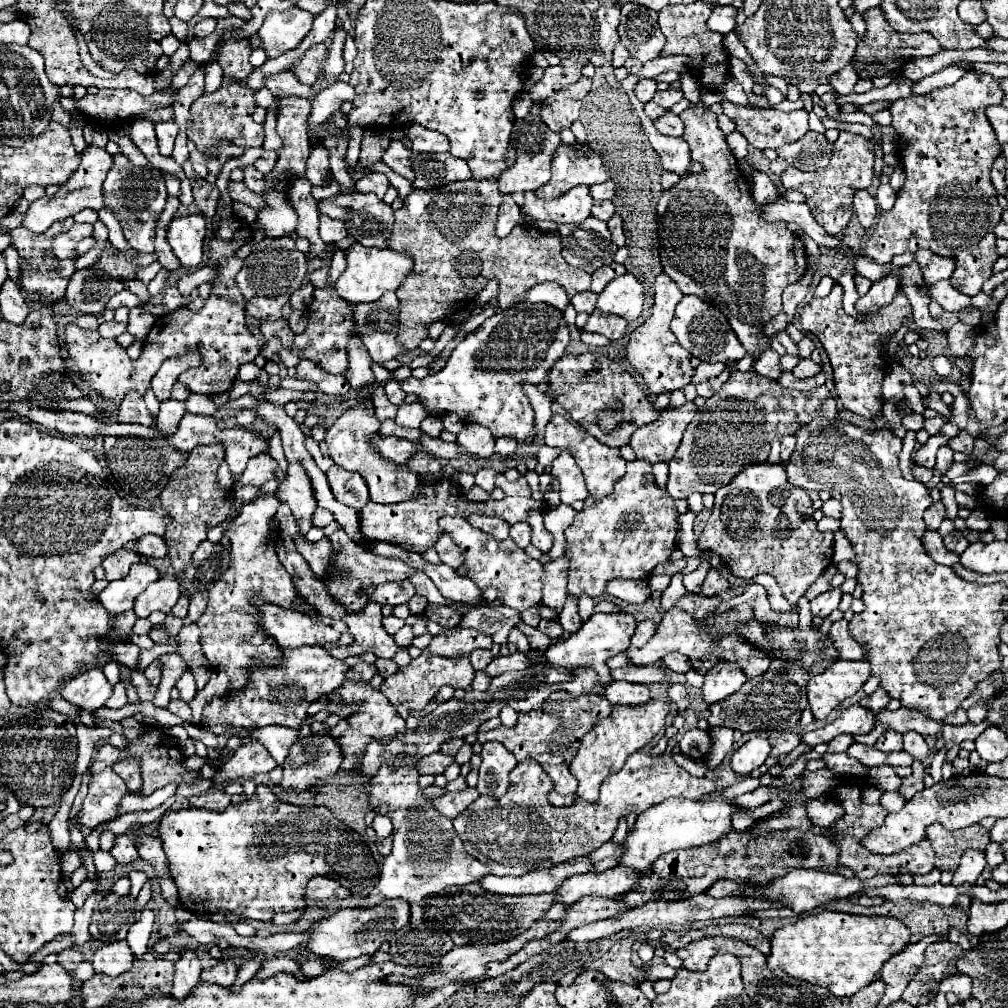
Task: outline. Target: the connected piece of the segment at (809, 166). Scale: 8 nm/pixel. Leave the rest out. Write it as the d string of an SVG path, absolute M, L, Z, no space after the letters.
M807 132L801 140L777 148L779 158L803 172L815 172L825 168L831 160L831 152L833 144L829 144L825 136L817 132Z

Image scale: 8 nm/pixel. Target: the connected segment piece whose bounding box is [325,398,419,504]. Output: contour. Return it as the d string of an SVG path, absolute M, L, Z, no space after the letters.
M361 398L353 408L343 412L343 416L335 420L335 424L327 430L325 442L329 448L329 456L337 466L345 470L355 470L363 476L363 480L367 482L371 500L377 500L379 504L393 504L393 502L407 500L409 496L415 494L415 488L419 486L419 476L413 474L407 466L393 464L379 454L379 450L371 444L371 438L379 432L379 426L381 422L375 416L373 402L369 398Z

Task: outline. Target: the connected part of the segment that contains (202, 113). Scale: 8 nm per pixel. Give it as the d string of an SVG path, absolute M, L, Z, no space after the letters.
M227 84L221 86L217 92L213 94L203 94L199 96L193 104L191 104L191 114L187 120L187 138L191 142L195 142L195 146L205 154L211 156L213 162L217 162L217 166L207 166L211 174L219 176L223 170L223 164L217 160L217 154L213 148L217 146L217 142L227 140L235 146L243 146L243 148L251 148L251 146L263 146L263 126L255 124L251 114L255 110L255 100L253 100L253 90L245 88L245 84Z

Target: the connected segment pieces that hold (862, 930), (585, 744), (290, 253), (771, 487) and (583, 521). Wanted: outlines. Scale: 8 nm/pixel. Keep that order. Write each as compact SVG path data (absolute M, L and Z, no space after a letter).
M823 910L819 914L797 920L797 924L789 924L777 930L771 940L771 954L767 958L767 966L771 970L781 968L789 976L807 980L809 984L825 986L835 996L851 996L877 978L883 964L909 944L909 936L911 936L909 928L901 920L891 918L891 916L887 918L885 916L853 916L853 914Z
M653 700L649 704L637 706L637 708L625 708L625 706L615 706L611 716L601 720L581 742L581 748L577 756L571 762L571 774L579 780L577 794L585 802L599 802L599 786L601 782L613 774L619 772L631 752L641 750L647 746L665 726L665 718L669 714L669 704L663 700Z
M291 236L279 238L265 238L257 242L251 254L243 260L243 268L235 276L235 286L239 288L241 296L245 298L247 314L257 320L281 320L283 306L289 302L291 294L301 288L303 278L307 272L305 254L295 248L295 240Z
M763 462L751 464L715 492L713 514L697 546L721 554L737 578L755 578L761 572L771 574L785 600L797 604L823 570L831 566L833 532L823 534L817 530L807 490L789 484L783 464Z
M647 460L627 462L627 474L617 482L617 488L609 496L589 496L585 500L585 508L577 512L575 522L565 530L567 540L567 560L569 560L569 586L567 592L575 598L587 594L591 598L599 598L605 594L605 586L615 578L649 578L651 570L667 562L673 548L678 527L677 510L674 500L666 490L655 484L651 464Z

